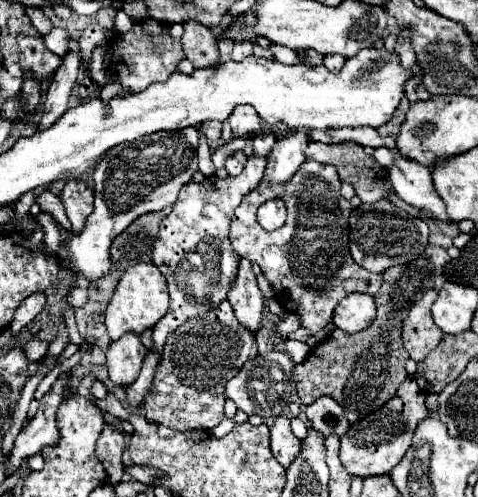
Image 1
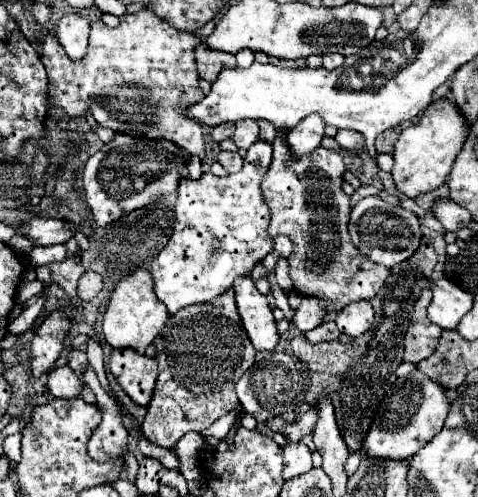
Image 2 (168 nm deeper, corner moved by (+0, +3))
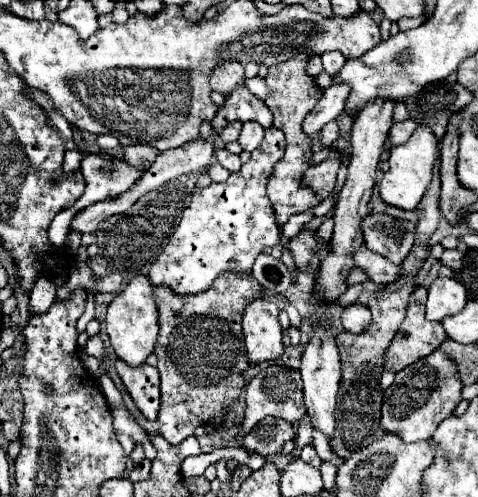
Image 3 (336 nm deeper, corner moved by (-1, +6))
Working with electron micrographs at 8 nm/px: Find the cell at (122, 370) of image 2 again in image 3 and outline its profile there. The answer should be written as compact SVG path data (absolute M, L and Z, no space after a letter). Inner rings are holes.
M116 360L118 376L122 378L128 394L132 396L136 408L144 414L146 420L156 420L160 410L160 378L154 366L128 366L122 360Z

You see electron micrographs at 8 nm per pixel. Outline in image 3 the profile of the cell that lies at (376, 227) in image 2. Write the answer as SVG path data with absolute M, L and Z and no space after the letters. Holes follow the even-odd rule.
M370 214L364 218L364 242L372 252L388 258L394 264L402 264L414 244L414 230L406 228L400 232L400 220L390 216Z

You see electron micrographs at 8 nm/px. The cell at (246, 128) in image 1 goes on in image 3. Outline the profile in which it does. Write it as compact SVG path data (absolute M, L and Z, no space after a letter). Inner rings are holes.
M246 122L244 128L242 128L242 134L238 138L238 144L244 150L252 152L252 150L256 150L260 146L262 138L264 138L264 128L260 124L256 124L256 122Z

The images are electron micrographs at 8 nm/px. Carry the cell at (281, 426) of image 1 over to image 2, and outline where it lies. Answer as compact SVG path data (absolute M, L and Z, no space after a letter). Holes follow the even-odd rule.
M301 441L299 443L285 443L281 447L281 451L283 451L283 463L285 463L283 479L291 479L295 475L301 475L313 467L311 451L305 443L301 443Z

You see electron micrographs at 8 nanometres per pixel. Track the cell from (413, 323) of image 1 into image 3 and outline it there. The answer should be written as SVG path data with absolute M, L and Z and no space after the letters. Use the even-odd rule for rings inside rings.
M420 286L410 296L406 318L400 324L392 346L384 352L384 368L390 372L400 372L412 362L434 352L444 340L446 332L440 322L430 322L424 318L426 288Z

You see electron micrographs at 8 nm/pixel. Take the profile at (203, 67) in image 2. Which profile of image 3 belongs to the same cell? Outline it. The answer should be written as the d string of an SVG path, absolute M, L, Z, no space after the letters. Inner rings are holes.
M224 62L212 72L210 84L212 90L228 96L240 84L240 80L244 80L244 66L238 62Z

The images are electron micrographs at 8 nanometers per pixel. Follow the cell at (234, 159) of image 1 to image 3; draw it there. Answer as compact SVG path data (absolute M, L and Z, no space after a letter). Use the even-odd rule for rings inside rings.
M226 148L224 150L218 150L216 152L216 160L226 168L226 170L230 170L230 172L236 172L242 164L240 164L240 158L236 156L236 154L232 154L232 152L228 152Z

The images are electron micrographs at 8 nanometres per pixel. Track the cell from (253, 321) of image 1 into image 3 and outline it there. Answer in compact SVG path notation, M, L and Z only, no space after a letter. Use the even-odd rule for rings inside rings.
M254 300L248 304L242 320L242 334L250 364L278 360L284 354L278 312L280 308L268 300Z

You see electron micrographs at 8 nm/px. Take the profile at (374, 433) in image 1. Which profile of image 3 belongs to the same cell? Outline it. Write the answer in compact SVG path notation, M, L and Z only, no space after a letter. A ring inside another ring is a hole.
M434 350L416 364L410 364L396 374L394 384L384 390L382 404L382 428L386 432L396 432L406 444L430 440L438 424L448 418L458 406L462 382L456 372L456 362L442 350Z

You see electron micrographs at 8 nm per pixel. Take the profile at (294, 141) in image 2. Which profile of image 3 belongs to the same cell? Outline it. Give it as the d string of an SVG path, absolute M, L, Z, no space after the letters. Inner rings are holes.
M332 84L314 106L314 110L304 118L304 132L314 136L320 132L324 124L336 120L338 114L344 110L344 100L348 98L348 84Z

